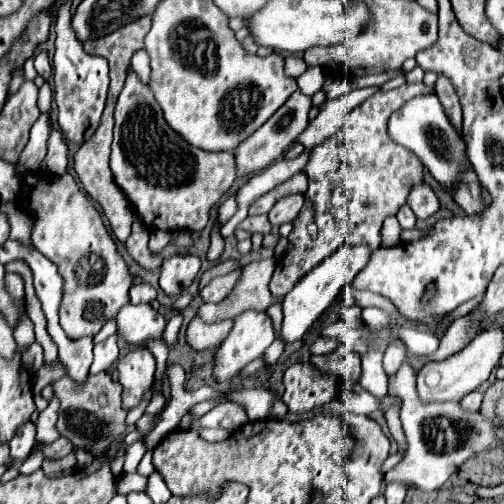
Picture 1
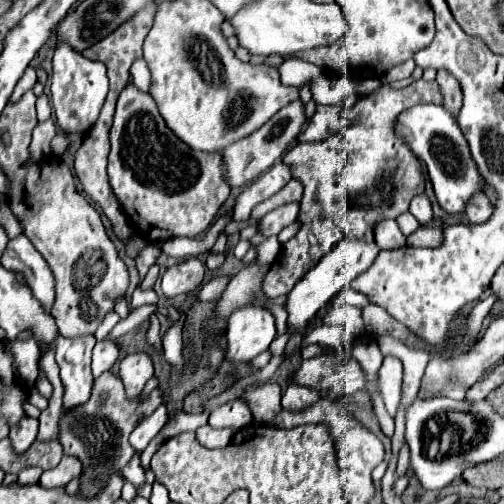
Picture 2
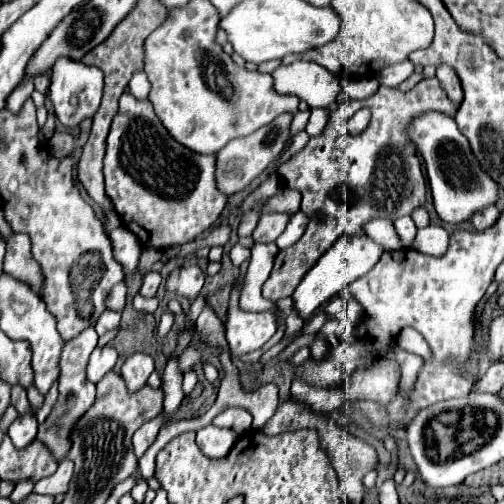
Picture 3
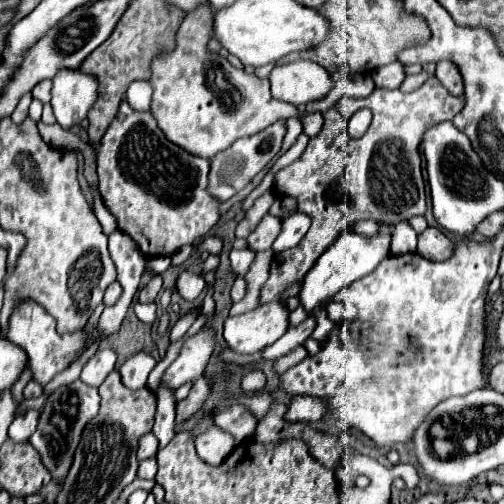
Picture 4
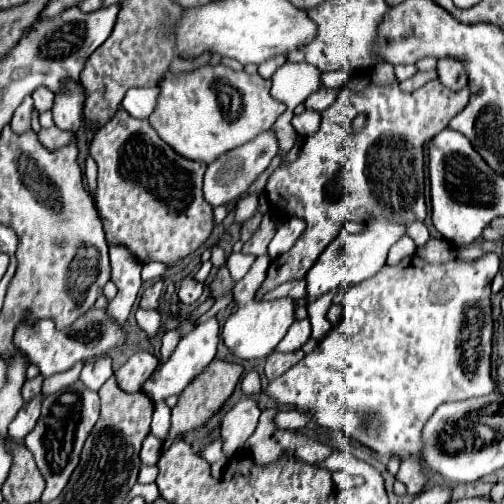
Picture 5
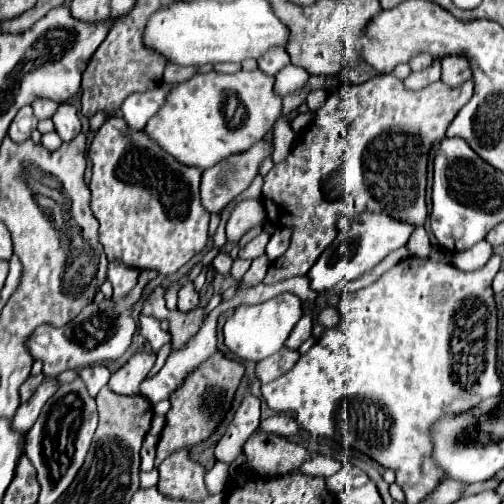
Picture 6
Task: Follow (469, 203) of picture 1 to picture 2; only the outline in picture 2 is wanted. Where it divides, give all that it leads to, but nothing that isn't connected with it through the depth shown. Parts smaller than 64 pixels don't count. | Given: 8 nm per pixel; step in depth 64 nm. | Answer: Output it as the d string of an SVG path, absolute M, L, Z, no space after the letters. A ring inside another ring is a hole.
M478 194L472 204L466 208L466 216L470 222L486 222L494 212L494 206L484 194Z

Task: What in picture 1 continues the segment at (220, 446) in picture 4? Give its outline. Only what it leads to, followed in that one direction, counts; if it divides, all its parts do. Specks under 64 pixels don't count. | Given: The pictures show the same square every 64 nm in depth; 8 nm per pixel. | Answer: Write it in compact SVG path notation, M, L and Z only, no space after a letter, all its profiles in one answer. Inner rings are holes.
M222 428L203 429L200 436L208 442L221 442L226 440L231 433Z

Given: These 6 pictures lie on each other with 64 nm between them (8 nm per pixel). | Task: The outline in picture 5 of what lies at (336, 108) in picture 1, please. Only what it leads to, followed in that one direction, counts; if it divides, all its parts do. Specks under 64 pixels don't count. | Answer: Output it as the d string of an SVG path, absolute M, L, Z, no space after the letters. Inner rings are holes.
M304 110L292 118L292 126L298 134L314 134L320 126L320 114L314 110Z

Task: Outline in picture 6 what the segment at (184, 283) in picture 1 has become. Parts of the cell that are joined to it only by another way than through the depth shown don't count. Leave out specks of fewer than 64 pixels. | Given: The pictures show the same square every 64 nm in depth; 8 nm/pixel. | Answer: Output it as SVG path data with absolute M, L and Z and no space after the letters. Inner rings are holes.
M184 284L178 292L178 310L180 312L190 312L198 306L198 292L194 290L192 284Z

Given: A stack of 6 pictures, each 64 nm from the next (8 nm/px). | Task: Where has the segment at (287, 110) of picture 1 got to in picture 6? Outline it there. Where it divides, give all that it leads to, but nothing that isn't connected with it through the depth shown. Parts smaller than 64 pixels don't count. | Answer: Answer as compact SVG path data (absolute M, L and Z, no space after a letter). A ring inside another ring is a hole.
M260 140L260 144L244 152L244 156L230 156L228 160L216 164L216 168L204 172L200 196L206 212L218 214L228 202L242 194L258 174L258 166L270 154L270 150L270 144Z

